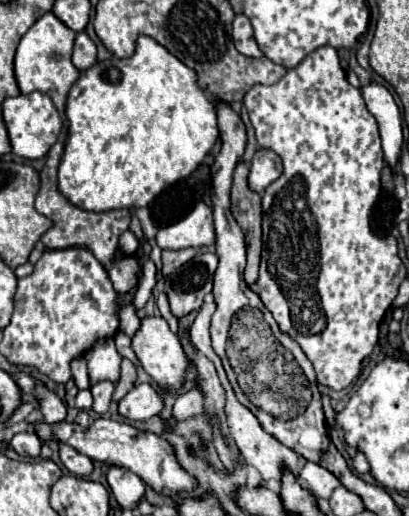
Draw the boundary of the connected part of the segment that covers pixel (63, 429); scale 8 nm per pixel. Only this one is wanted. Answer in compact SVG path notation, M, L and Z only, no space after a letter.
M96 419L88 427L80 427L78 423L66 423L66 421L58 423L54 427L42 423L40 427L36 427L36 433L42 441L58 439L58 441L64 441L64 443L72 445L74 449L82 451L90 459L106 461L110 465L130 469L158 493L162 493L164 487L168 487L172 493L192 491L196 487L196 481L186 471L182 471L180 465L176 463L176 457L172 455L172 447L164 439L160 439L156 433L144 433L126 423L118 423L112 419Z

